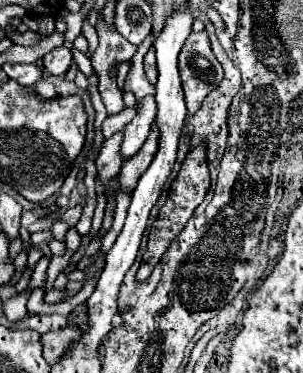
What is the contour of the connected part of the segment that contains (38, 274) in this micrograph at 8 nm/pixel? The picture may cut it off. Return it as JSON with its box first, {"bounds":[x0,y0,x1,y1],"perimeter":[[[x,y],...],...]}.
{"bounds":[30,255,50,289],"perimeter":[[[44,255],[44,257],[36,263],[34,273],[32,273],[32,279],[30,279],[30,289],[34,289],[34,287],[44,287],[48,265],[50,265],[50,257],[48,257],[48,255]]]}

